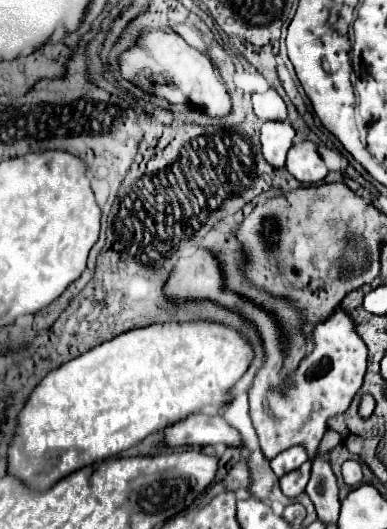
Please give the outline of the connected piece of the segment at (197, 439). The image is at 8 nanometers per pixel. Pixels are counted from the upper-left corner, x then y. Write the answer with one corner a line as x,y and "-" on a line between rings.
194,412
194,416
186,416
186,420
176,420
164,428
160,444
178,448
178,446
202,446
202,444
226,444
240,446
242,436
236,428
232,428
220,414
204,414

